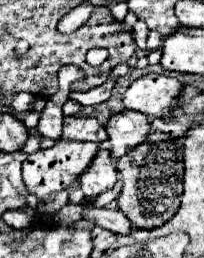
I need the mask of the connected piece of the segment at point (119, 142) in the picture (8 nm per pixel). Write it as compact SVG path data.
M120 111L108 119L106 131L110 155L114 159L120 159L132 147L140 145L140 141L144 141L144 137L152 133L152 127L146 115L136 111Z

